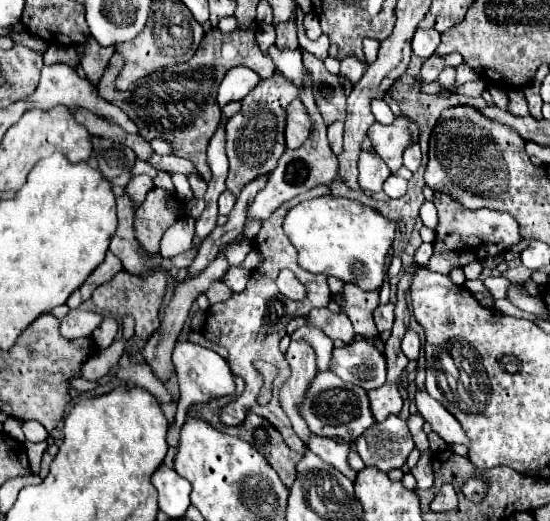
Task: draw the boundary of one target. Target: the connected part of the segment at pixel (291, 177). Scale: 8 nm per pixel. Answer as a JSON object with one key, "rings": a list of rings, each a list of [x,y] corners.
{"rings":[[[303,69],[303,83],[301,83],[301,87],[303,87],[303,89],[301,89],[301,93],[299,93],[299,99],[301,99],[301,103],[305,105],[305,109],[307,109],[307,113],[309,113],[309,117],[311,117],[311,121],[313,121],[311,135],[309,135],[309,139],[307,139],[299,149],[287,149],[287,151],[283,153],[283,157],[279,159],[277,169],[269,175],[267,185],[257,193],[253,205],[249,207],[249,211],[247,211],[249,217],[267,219],[267,217],[269,217],[275,209],[279,209],[285,201],[289,201],[289,199],[293,199],[293,197],[297,197],[297,195],[301,195],[301,193],[305,193],[305,191],[317,187],[317,185],[329,185],[329,183],[333,181],[333,177],[337,175],[337,171],[339,171],[339,161],[337,161],[337,157],[331,153],[331,147],[329,147],[329,143],[327,143],[327,133],[325,133],[327,125],[323,123],[321,113],[319,113],[319,109],[317,109],[317,105],[315,105],[315,99],[313,99],[313,91],[311,91],[313,79],[311,79],[311,73],[309,73],[307,69]]]}

